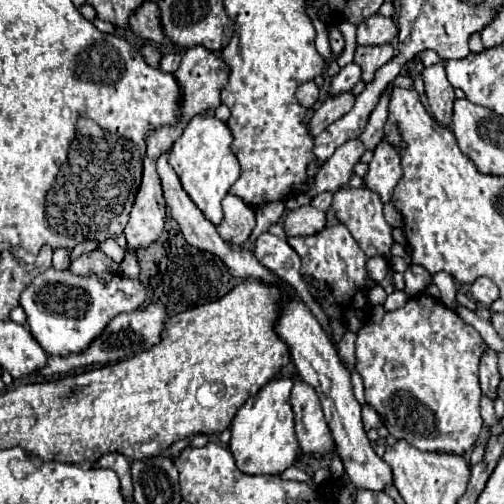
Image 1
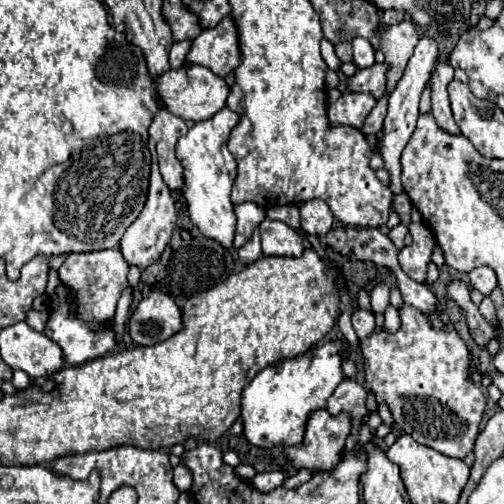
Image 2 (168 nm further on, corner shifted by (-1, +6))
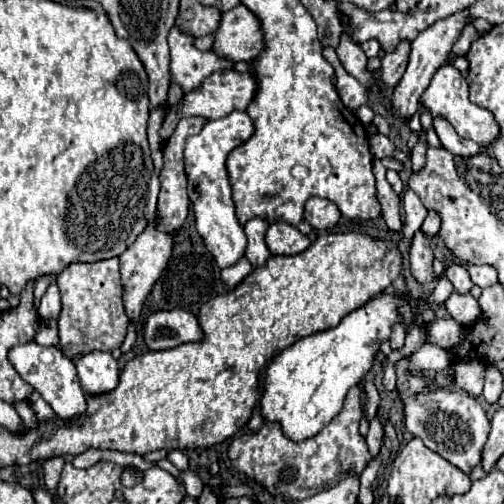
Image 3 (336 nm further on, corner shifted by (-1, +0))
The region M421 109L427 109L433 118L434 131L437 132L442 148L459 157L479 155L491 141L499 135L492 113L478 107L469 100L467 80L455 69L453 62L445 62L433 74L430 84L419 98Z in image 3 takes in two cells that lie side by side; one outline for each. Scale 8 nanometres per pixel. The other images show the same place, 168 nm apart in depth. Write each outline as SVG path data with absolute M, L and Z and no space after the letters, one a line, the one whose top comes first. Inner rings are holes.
M445 62L435 71L430 84L419 98L419 102L421 109L427 109L433 120L437 118L445 119L448 123L451 123L460 137L475 141L483 149L491 141L497 139L499 135L499 125L497 125L492 113L489 113L483 107L474 105L469 100L467 80L463 78L458 69L455 69L453 62Z
M445 119L433 120L434 131L437 132L442 148L459 157L474 157L483 151L483 148L471 139L460 137L455 128Z

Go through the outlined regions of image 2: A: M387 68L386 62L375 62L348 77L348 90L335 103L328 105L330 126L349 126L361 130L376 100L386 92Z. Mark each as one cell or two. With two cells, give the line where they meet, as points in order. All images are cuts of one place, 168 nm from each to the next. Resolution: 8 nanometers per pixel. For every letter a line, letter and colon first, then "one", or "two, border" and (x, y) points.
A: two, border (347, 91), (369, 92), (376, 99)

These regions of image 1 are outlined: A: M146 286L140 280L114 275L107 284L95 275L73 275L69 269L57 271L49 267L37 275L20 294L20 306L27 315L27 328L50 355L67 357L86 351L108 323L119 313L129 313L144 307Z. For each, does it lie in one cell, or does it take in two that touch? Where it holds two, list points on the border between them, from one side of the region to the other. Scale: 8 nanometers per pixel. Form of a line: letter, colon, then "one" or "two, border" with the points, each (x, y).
A: one

